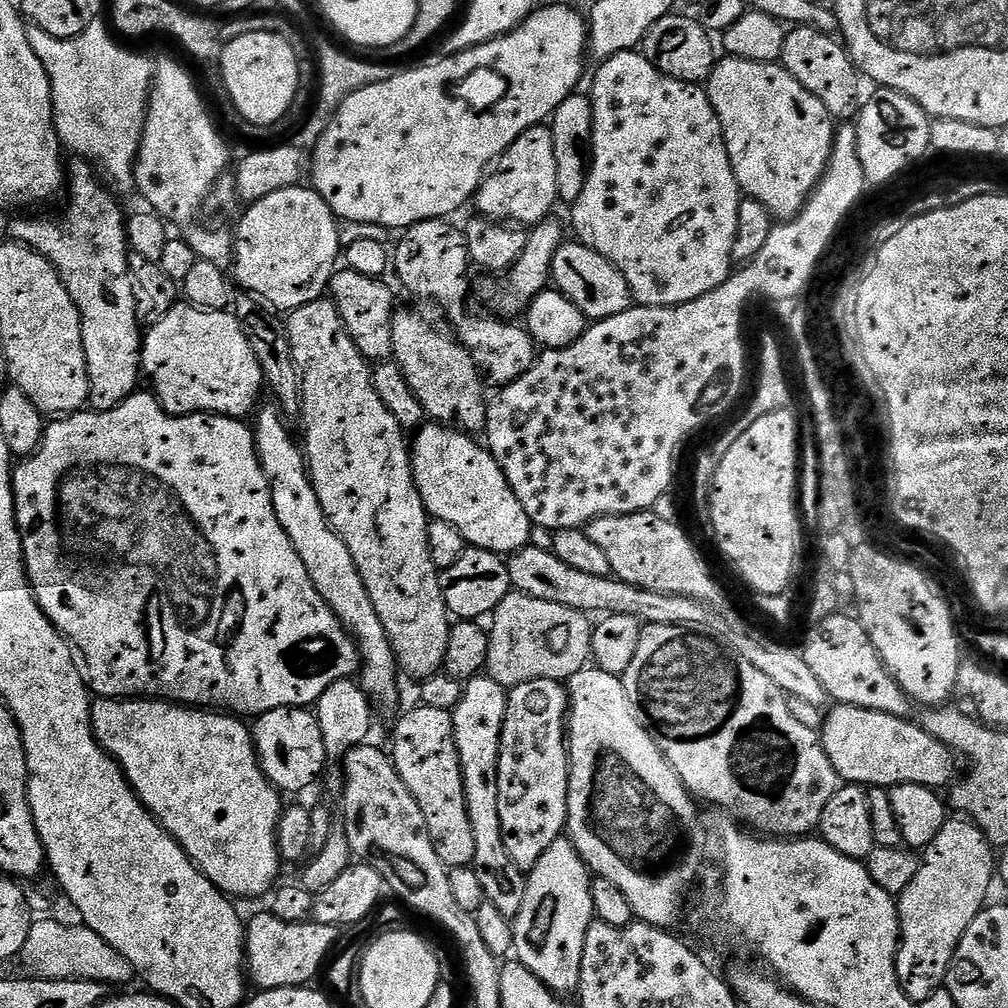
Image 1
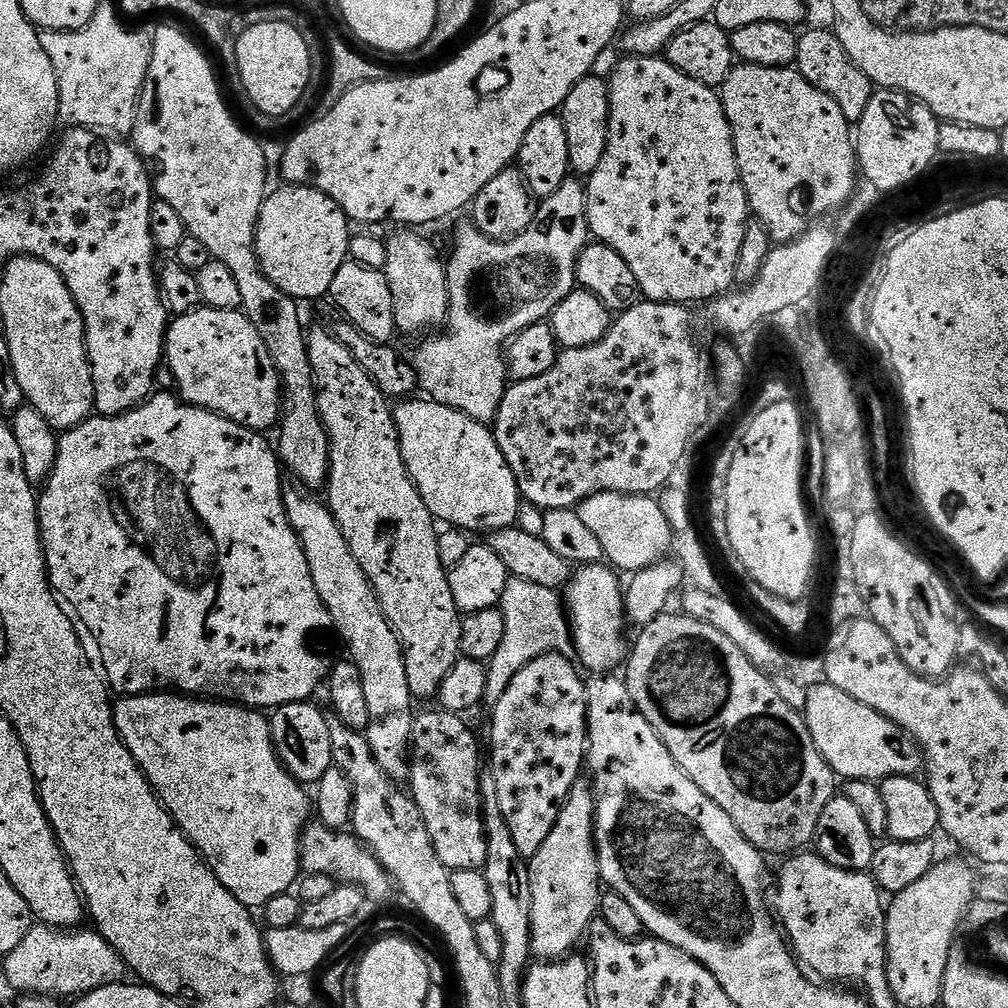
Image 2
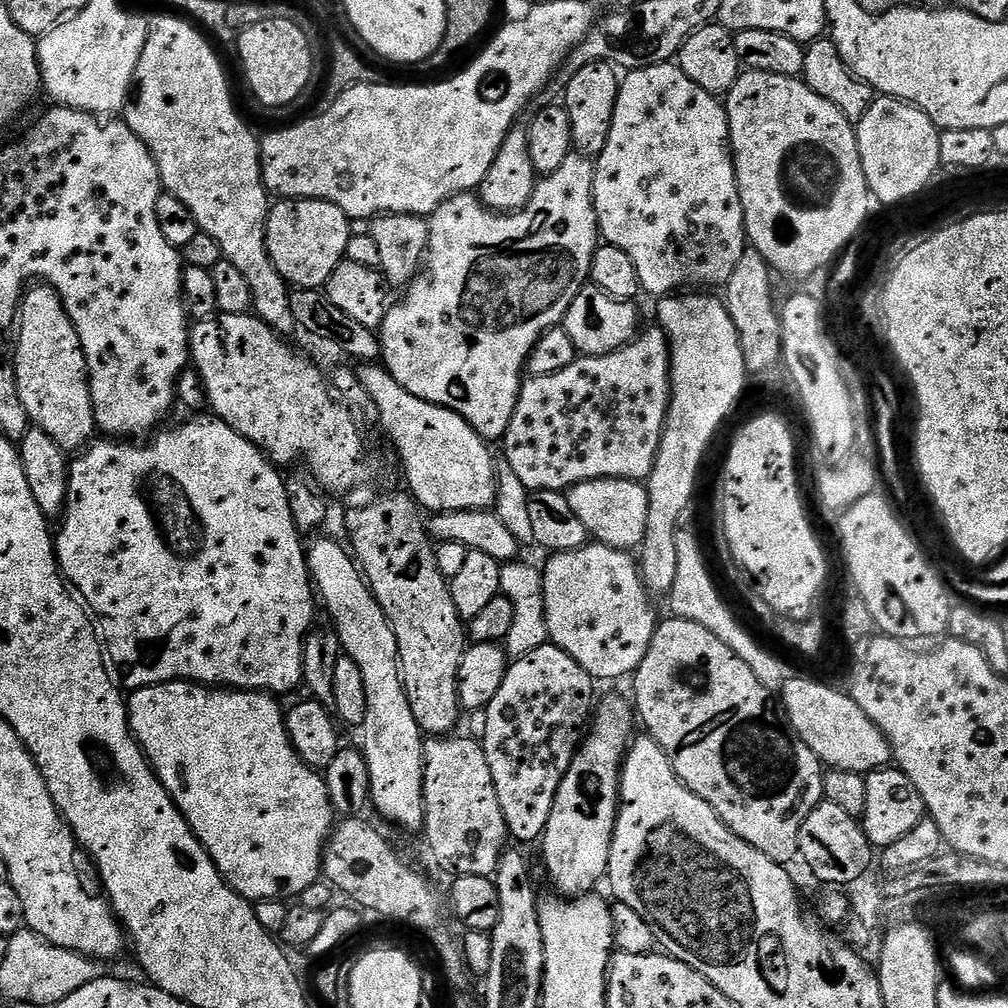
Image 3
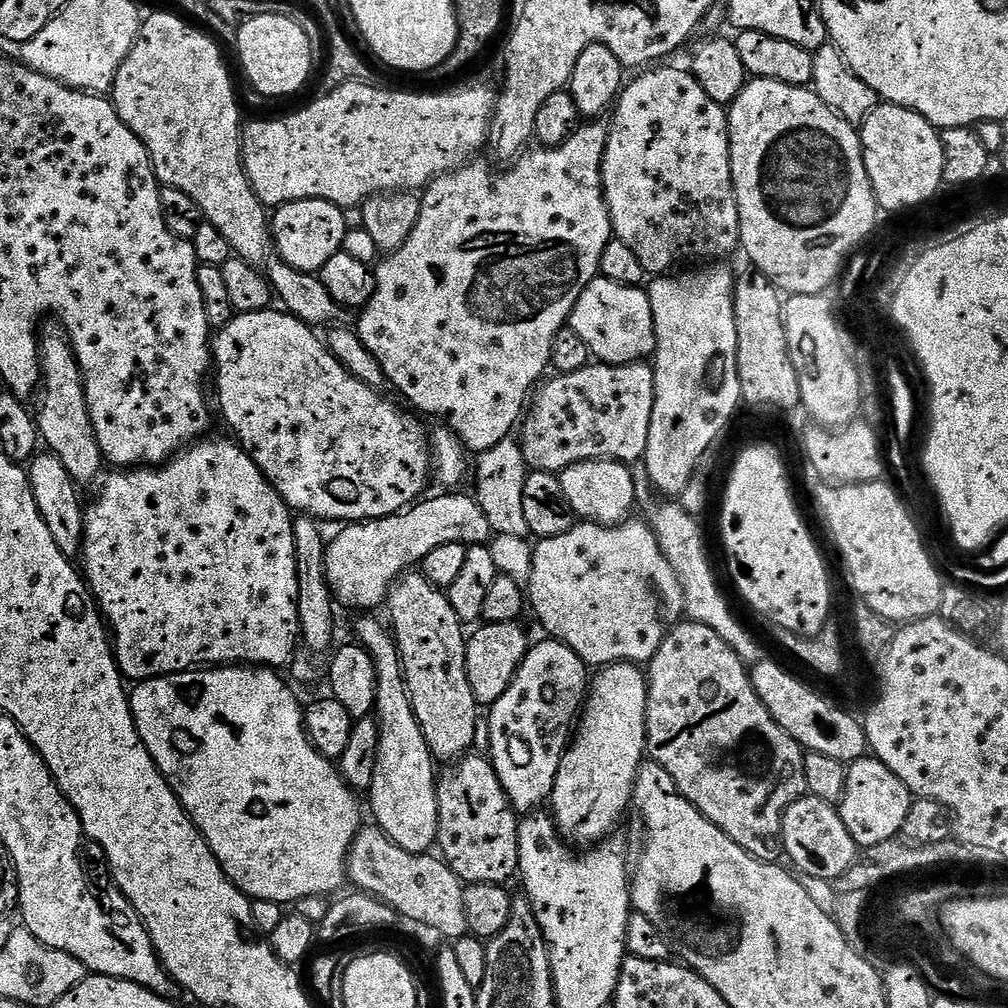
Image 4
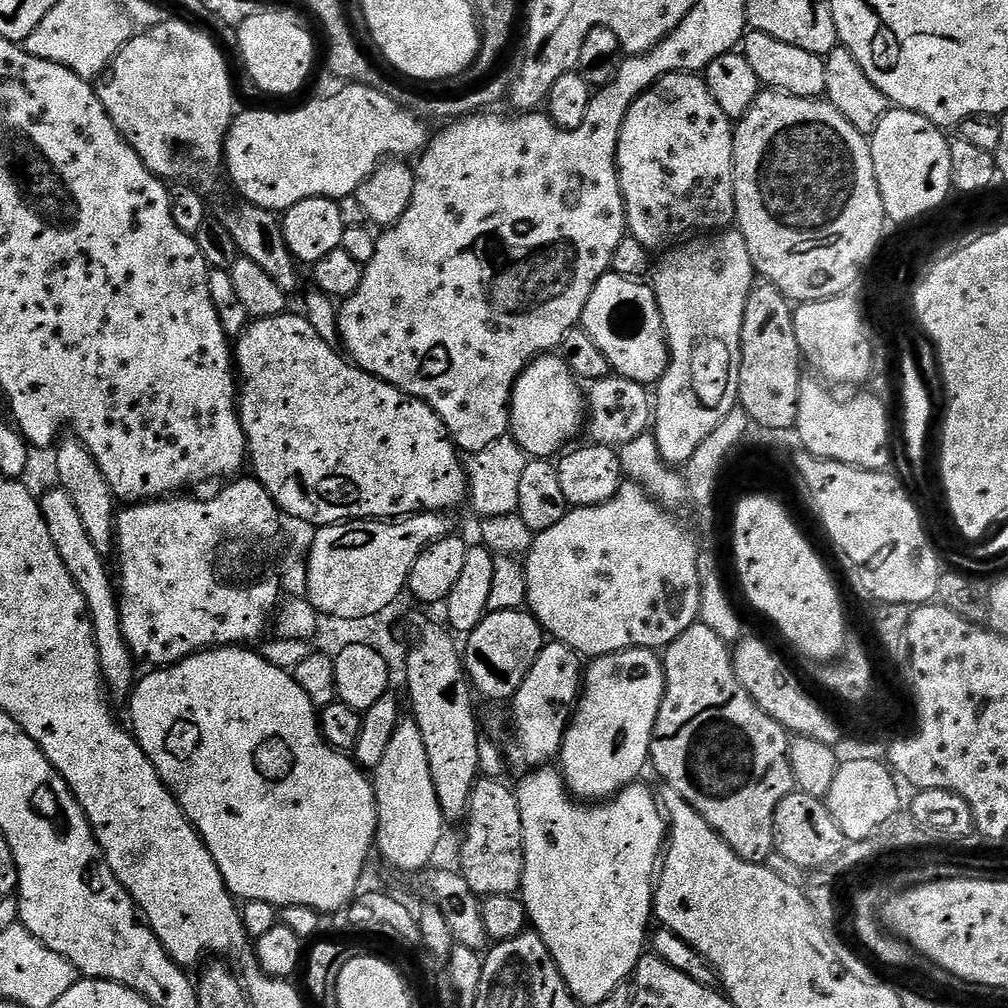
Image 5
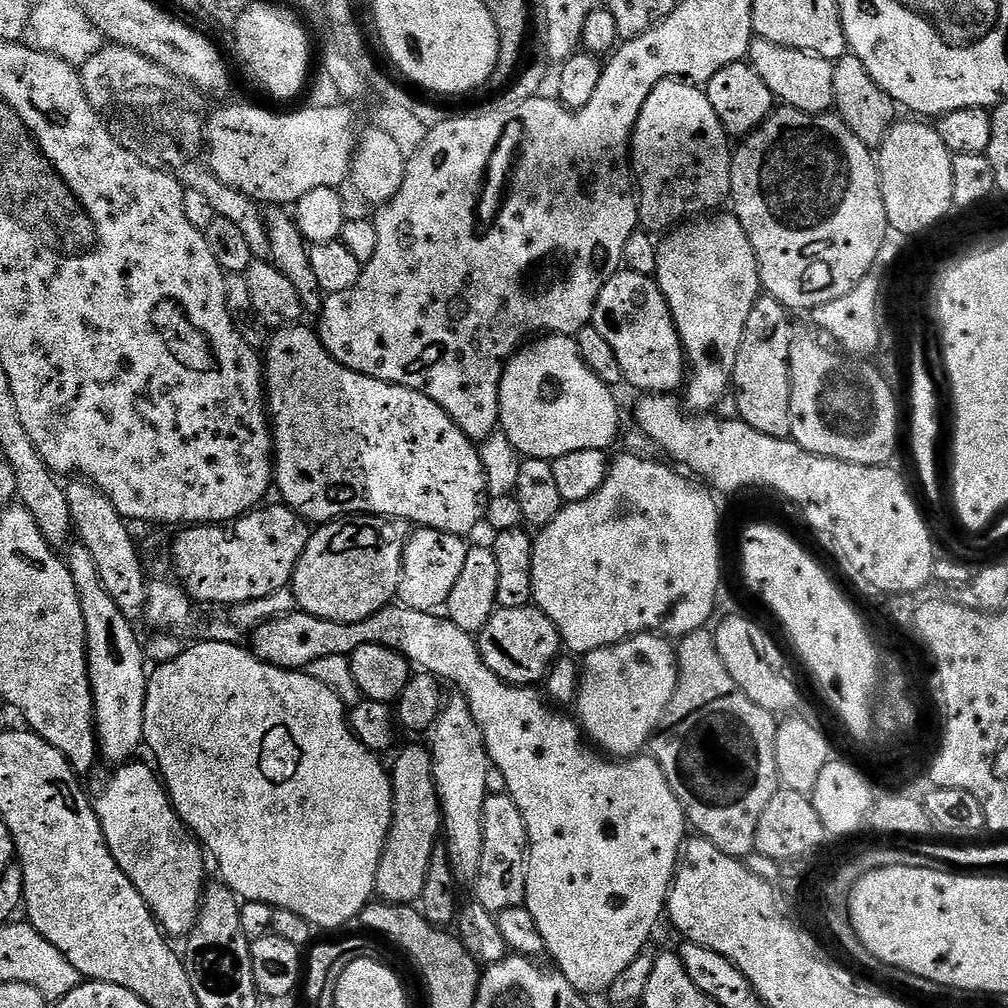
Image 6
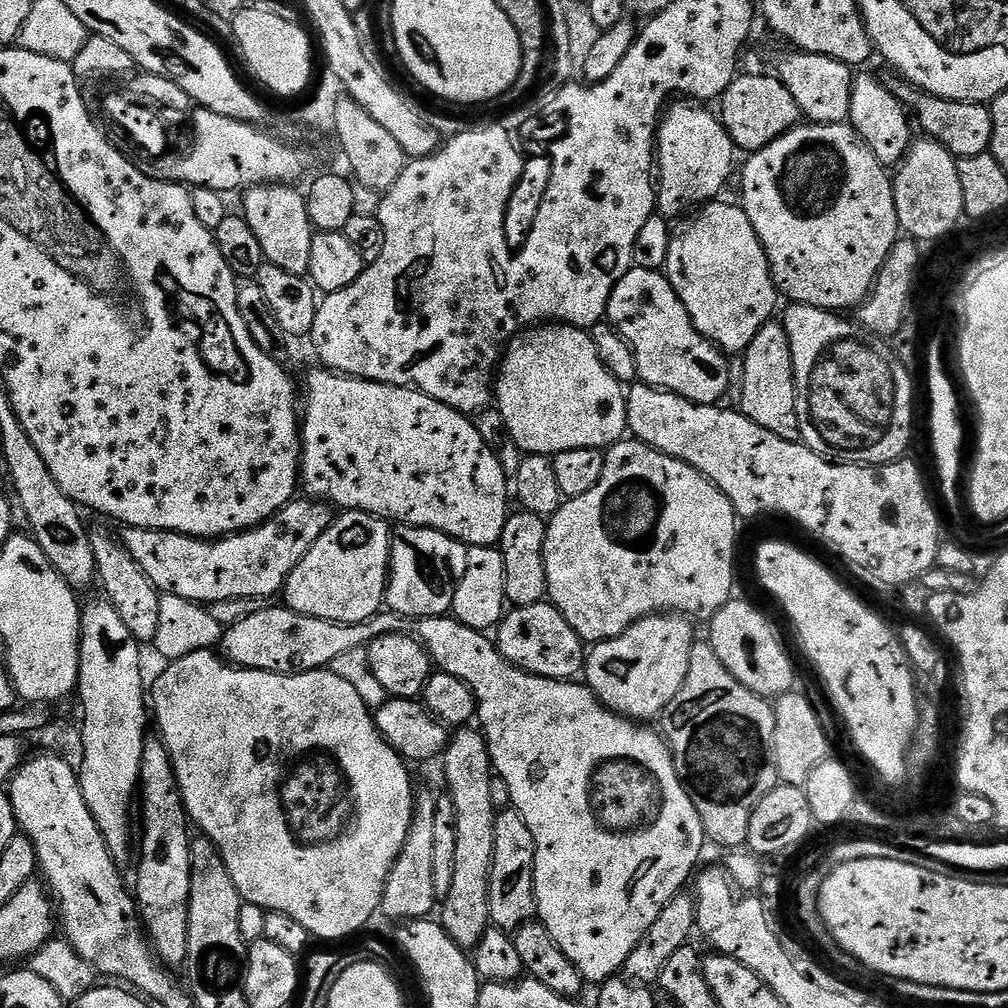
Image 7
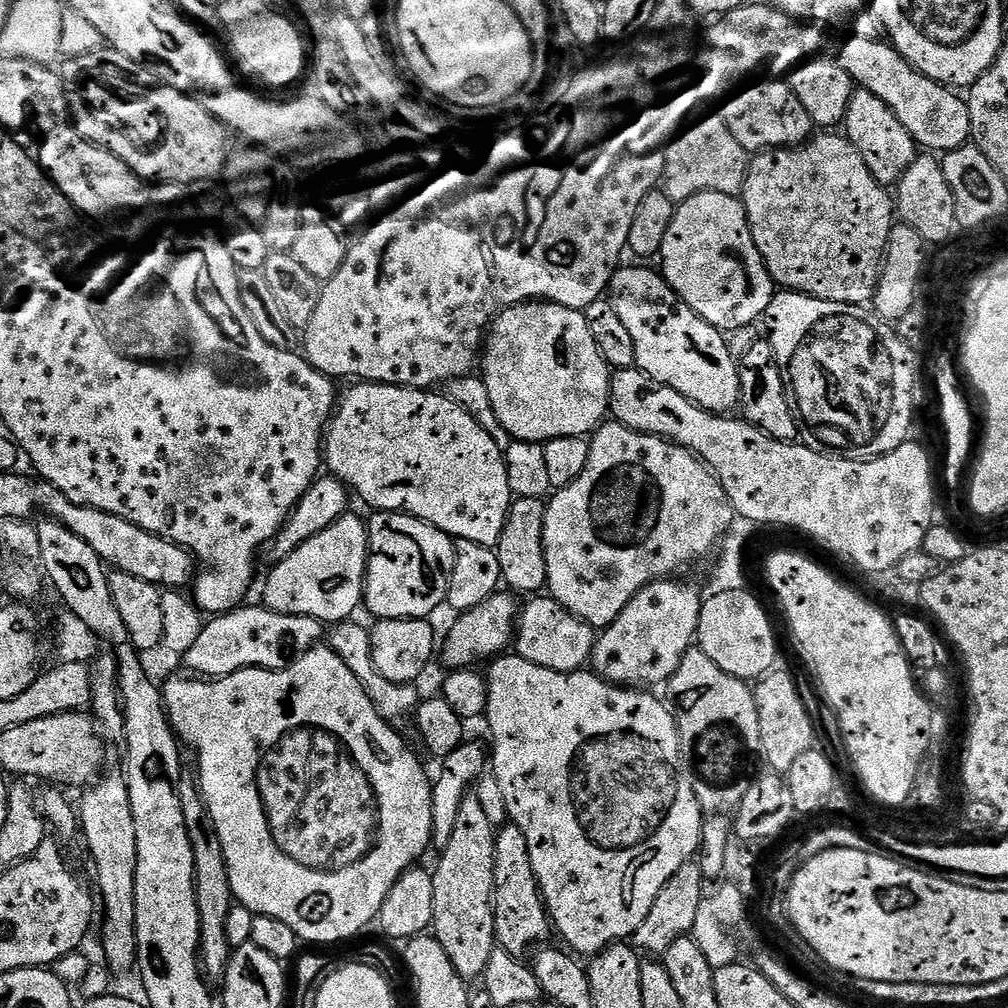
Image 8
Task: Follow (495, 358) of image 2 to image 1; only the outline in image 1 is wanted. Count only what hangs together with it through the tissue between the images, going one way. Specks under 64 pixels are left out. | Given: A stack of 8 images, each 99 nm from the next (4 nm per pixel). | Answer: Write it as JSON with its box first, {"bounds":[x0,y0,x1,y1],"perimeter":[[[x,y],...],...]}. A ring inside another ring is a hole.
{"bounds":[480,218,565,318],"perimeter":[[[552,218],[542,220],[531,229],[526,250],[522,250],[522,254],[513,262],[511,268],[503,274],[485,275],[485,280],[480,284],[480,300],[488,304],[489,313],[499,314],[504,318],[515,317],[512,316],[515,312],[523,313],[532,299],[549,287],[552,259],[565,239],[563,230],[554,220]]]}

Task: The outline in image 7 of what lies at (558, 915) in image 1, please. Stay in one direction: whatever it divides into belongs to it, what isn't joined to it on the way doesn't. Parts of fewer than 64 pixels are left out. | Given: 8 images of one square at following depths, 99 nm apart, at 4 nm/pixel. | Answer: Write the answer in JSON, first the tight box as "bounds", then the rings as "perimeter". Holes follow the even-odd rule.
{"bounds":[582,618,686,727],"perimeter":[[[656,618],[637,621],[622,634],[618,634],[618,638],[604,640],[587,653],[582,669],[583,679],[605,708],[639,722],[641,727],[651,727],[659,721],[660,712],[666,710],[666,702],[674,698],[674,690],[678,690],[686,639],[685,633],[679,631],[681,629],[675,623],[661,622]]]}

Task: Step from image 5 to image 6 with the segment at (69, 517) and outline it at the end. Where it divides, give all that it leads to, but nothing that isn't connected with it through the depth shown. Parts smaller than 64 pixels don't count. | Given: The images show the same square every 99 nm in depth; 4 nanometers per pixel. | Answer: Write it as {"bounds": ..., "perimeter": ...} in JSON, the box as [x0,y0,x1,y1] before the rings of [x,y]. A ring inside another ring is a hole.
{"bounds":[66,542,149,766],"perimeter":[[[72,542],[67,545],[66,563],[70,570],[70,578],[74,578],[74,590],[78,590],[78,602],[82,606],[82,618],[86,622],[86,646],[88,647],[88,677],[90,678],[90,686],[92,687],[92,701],[94,702],[94,714],[96,716],[96,739],[98,741],[98,752],[101,757],[104,756],[112,763],[112,766],[129,763],[133,759],[132,756],[144,744],[144,711],[146,710],[146,690],[148,689],[149,669],[144,669],[146,665],[146,648],[136,637],[133,621],[127,620],[122,614],[122,610],[118,610],[118,606],[114,606],[110,593],[106,590],[106,586],[102,586],[102,577],[98,575],[98,565],[94,562],[94,554],[90,554],[90,550],[86,550],[86,546],[79,542]]]}

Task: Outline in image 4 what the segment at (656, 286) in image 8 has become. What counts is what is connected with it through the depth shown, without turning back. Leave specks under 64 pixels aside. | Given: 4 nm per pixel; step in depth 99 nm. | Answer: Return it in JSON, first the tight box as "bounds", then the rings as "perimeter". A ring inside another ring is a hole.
{"bounds":[570,275,656,364],"perimeter":[[[599,275],[582,290],[582,298],[572,311],[570,326],[601,364],[635,364],[649,359],[656,351],[654,314],[643,287],[631,288],[610,282]]]}

